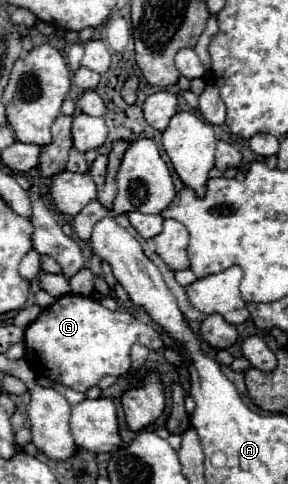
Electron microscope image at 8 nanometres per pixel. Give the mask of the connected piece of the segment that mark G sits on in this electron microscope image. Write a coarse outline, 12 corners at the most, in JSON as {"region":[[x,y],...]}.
{"region":[[69,293],[25,331],[37,377],[87,391],[127,373],[133,343],[127,311]]}

